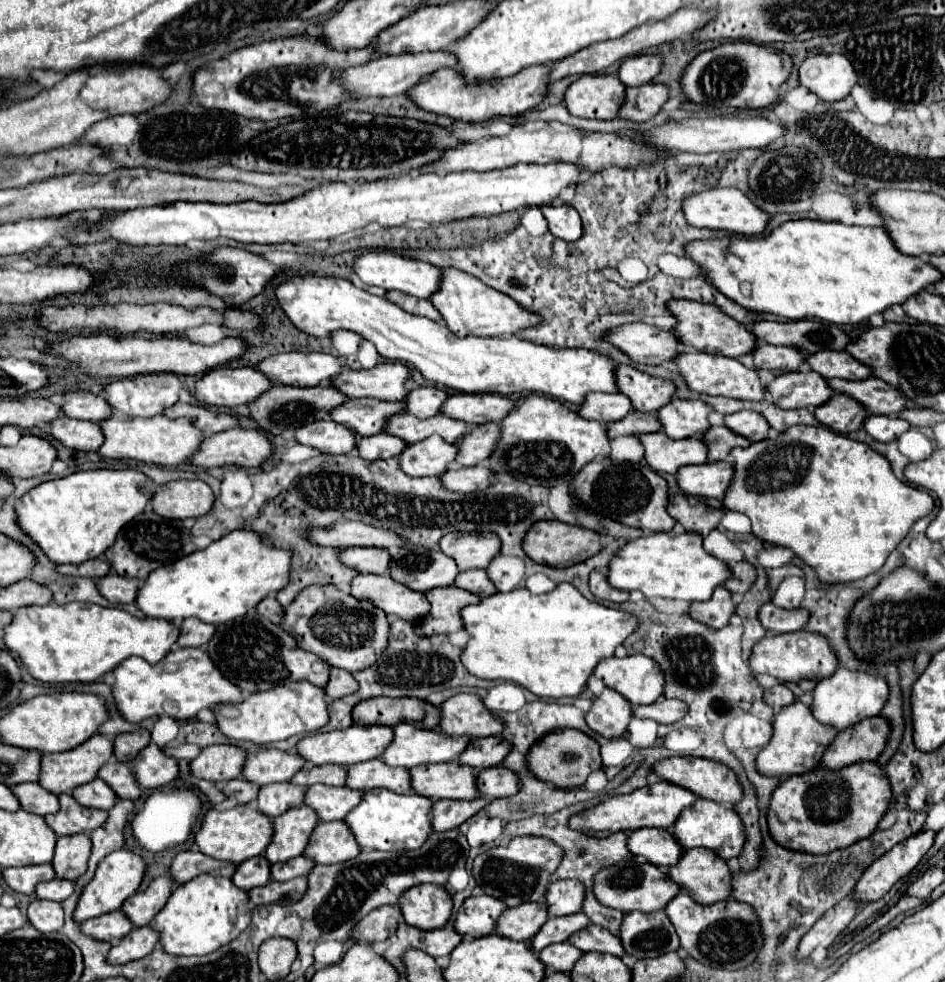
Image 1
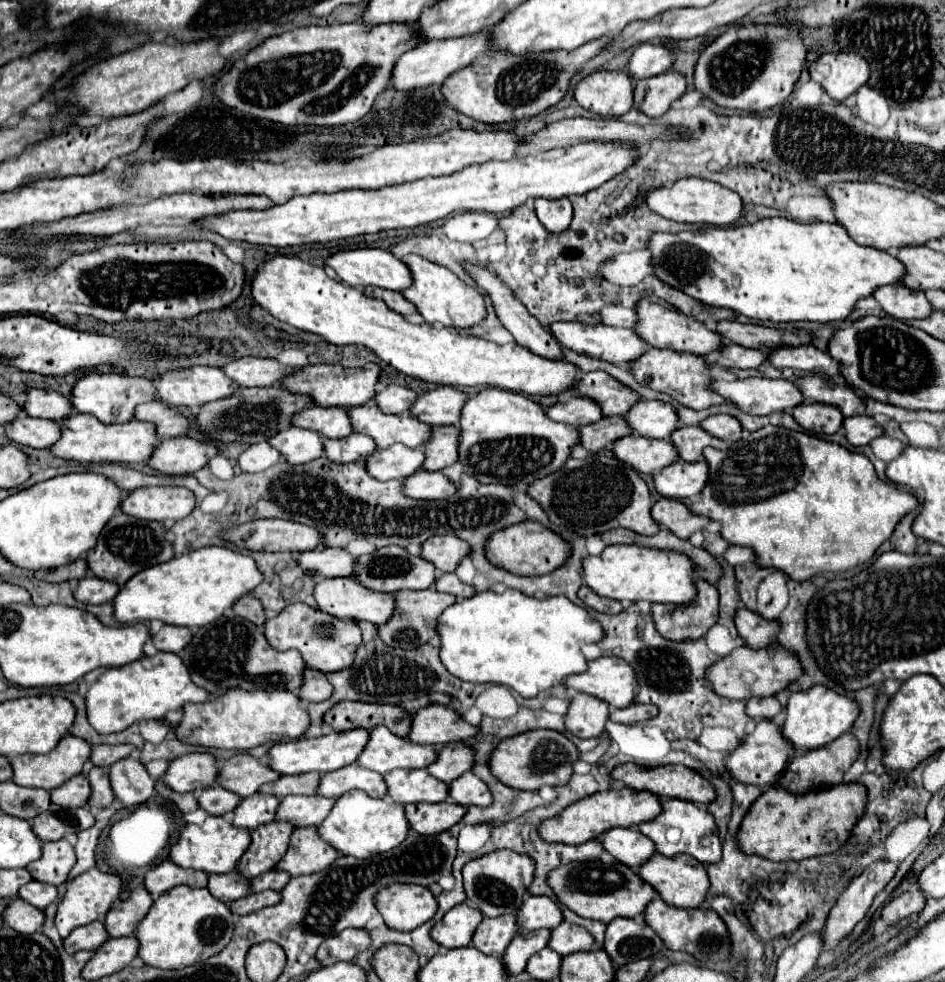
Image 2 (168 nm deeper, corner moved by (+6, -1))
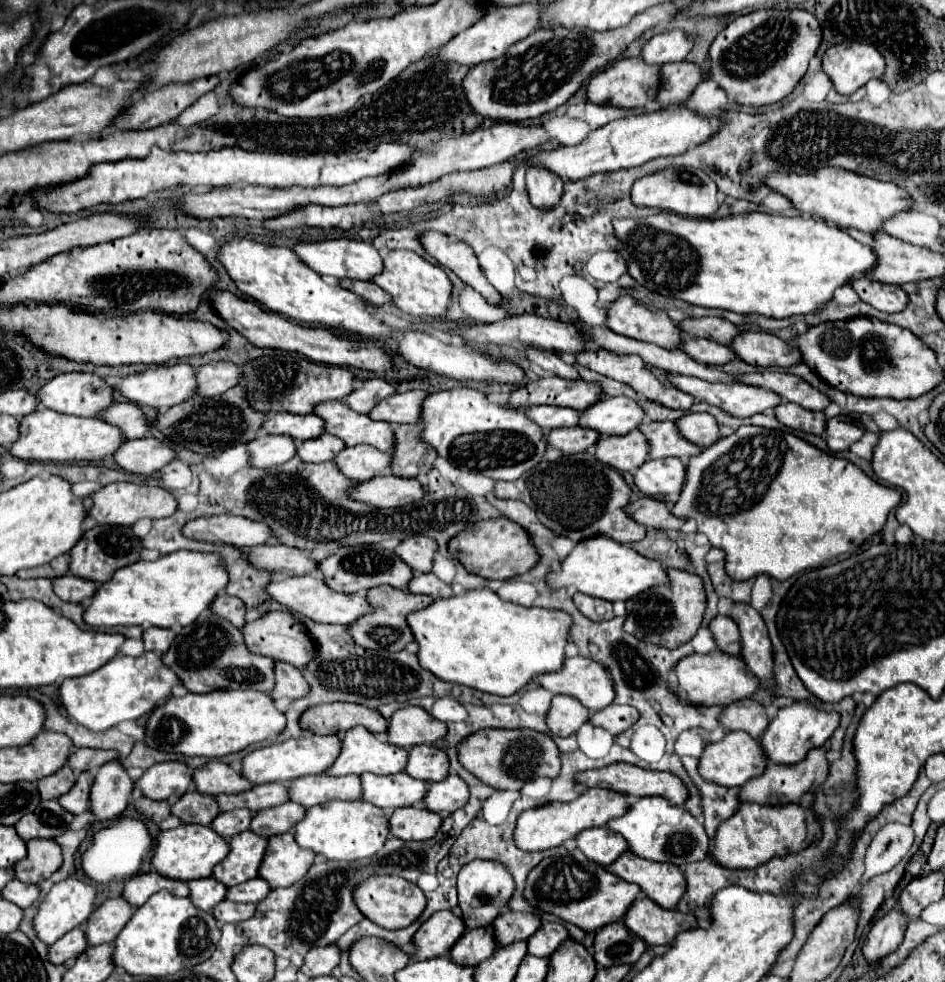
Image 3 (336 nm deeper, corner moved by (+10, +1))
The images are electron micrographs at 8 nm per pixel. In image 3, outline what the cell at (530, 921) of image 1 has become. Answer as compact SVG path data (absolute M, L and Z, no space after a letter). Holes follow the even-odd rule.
M487 926L463 932L463 936L451 948L449 956L459 966L477 966L485 958L489 958L495 948L497 946L493 946L493 928Z

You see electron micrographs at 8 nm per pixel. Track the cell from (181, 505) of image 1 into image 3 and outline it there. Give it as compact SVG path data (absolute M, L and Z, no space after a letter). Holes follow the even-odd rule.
M113 482L91 496L91 506L87 510L87 516L93 518L97 524L111 524L111 526L131 526L139 518L165 518L177 510L177 500L171 496L165 488L145 486L145 484L129 484L129 482Z

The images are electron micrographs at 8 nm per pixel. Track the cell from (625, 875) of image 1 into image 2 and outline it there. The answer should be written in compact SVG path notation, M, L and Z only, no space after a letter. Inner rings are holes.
M583 862L583 864L567 864L549 874L549 886L555 890L557 898L569 906L573 912L593 920L611 922L617 916L635 918L645 912L647 904L655 898L657 890L641 880L629 866L621 862Z

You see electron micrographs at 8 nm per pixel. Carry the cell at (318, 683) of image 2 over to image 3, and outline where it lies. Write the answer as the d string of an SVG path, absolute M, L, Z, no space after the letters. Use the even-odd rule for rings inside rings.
M275 662L275 686L269 692L273 700L279 698L303 698L309 692L309 686L305 686L305 678L301 670L295 666L289 666L287 662Z

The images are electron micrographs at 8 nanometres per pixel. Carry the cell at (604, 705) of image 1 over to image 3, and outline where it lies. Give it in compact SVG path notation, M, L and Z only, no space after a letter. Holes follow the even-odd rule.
M555 696L551 700L551 708L545 716L547 728L555 734L555 736L571 736L573 732L579 730L581 724L587 722L589 712L583 710L585 706L581 706L575 698L569 696Z

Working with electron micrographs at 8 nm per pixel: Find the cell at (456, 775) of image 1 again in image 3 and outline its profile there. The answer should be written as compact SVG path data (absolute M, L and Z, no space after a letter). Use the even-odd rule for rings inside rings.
M405 772L391 776L361 774L361 800L383 810L419 806L425 796L425 782L413 780Z

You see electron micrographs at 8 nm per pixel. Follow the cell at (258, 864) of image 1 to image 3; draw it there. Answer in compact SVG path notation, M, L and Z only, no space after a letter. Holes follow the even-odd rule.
M203 878L197 882L189 882L189 900L199 910L213 910L221 900L225 900L225 886L215 882L213 878Z

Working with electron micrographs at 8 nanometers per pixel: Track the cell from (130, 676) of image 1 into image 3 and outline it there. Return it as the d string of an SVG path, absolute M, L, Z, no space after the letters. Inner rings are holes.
M145 652L136 658L111 658L105 666L91 674L63 680L59 686L59 700L71 720L93 732L101 732L117 726L119 722L139 720L141 716L147 716L161 700L171 696L171 686L175 684L181 682L177 682L177 676L167 666L163 666L161 658L153 652Z

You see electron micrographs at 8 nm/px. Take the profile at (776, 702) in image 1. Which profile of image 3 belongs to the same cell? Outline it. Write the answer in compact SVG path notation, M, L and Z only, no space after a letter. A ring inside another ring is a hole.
M743 698L743 700L737 700L723 708L723 712L719 714L719 724L731 732L743 730L743 732L751 734L755 740L759 740L759 736L763 734L763 730L769 724L769 720L767 720L765 708L761 704L757 704L751 698Z

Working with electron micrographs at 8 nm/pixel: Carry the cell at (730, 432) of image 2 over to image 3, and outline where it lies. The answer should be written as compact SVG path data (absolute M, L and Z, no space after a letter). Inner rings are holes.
M685 414L675 426L687 442L699 448L707 448L719 440L719 426L711 414Z

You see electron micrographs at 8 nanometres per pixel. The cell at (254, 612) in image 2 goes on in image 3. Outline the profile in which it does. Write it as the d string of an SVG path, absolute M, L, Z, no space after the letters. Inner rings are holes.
M219 594L211 602L209 610L213 614L217 614L219 618L229 620L237 628L241 628L245 624L245 604L239 598L233 598L233 596L227 596L227 594Z

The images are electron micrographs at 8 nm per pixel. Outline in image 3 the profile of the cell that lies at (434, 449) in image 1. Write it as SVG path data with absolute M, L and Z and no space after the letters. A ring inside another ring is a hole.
M359 444L341 450L333 462L337 464L339 472L343 472L347 478L355 482L365 482L373 474L387 474L389 472L389 462L393 462L389 452L379 452L371 450L371 446Z

